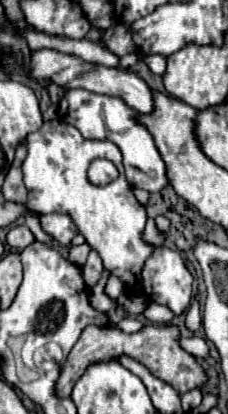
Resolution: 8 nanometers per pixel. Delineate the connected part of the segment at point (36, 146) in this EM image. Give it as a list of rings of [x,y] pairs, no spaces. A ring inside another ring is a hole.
[[[60,120],[44,122],[38,132],[32,132],[26,138],[26,148],[28,156],[22,164],[24,184],[28,188],[26,208],[34,214],[68,214],[74,220],[78,232],[86,238],[88,246],[100,254],[104,268],[110,270],[110,274],[114,276],[122,274],[128,290],[134,294],[142,294],[140,270],[154,246],[142,242],[146,210],[134,198],[132,188],[124,178],[120,150],[106,140],[86,140],[74,126]],[[94,158],[112,160],[114,166],[120,170],[120,176],[106,186],[92,184],[86,176],[86,170],[88,160]]]

